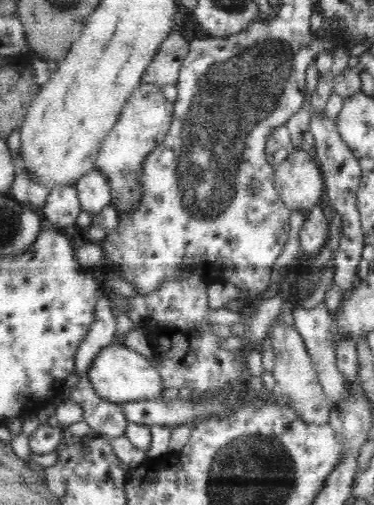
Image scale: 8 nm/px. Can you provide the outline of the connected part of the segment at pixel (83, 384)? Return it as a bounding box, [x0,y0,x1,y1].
[69,378,129,437]

